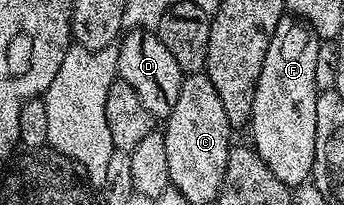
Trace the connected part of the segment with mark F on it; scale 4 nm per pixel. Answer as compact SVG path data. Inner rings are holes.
M283 16L280 24L276 24L276 32L272 32L272 40L268 44L268 52L264 52L264 68L260 68L260 80L256 84L256 100L252 104L252 116L248 127L249 133L254 133L253 149L264 160L264 164L268 164L268 168L272 172L272 176L276 176L276 180L282 182L283 187L297 188L307 181L314 173L314 153L316 152L316 100L319 96L319 90L316 88L316 48L319 39L314 31L306 24L294 16Z

